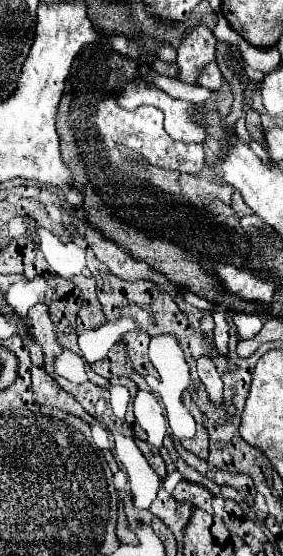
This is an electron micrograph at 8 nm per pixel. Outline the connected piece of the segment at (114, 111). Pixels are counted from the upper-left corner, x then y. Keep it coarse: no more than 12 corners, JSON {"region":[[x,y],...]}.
{"region":[[115,94],[97,106],[107,148],[125,146],[147,164],[177,172],[205,166],[201,144],[177,144],[161,110],[119,108]]}

